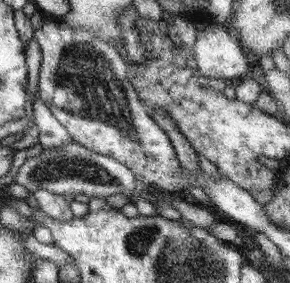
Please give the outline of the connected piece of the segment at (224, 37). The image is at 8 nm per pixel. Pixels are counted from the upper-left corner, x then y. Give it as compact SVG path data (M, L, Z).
M212 23L205 31L198 31L191 48L199 75L228 81L248 72L246 52L226 24Z

